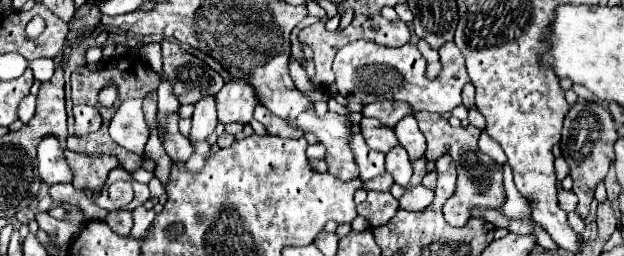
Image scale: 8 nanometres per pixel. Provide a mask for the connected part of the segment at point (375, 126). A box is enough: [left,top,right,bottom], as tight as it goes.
[360,118,398,154]

